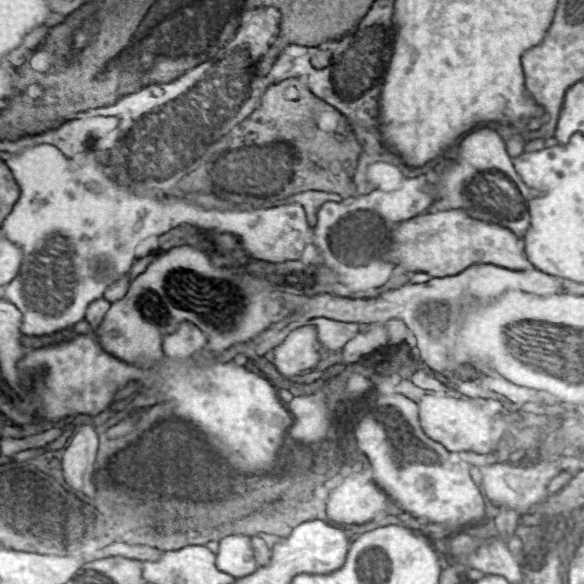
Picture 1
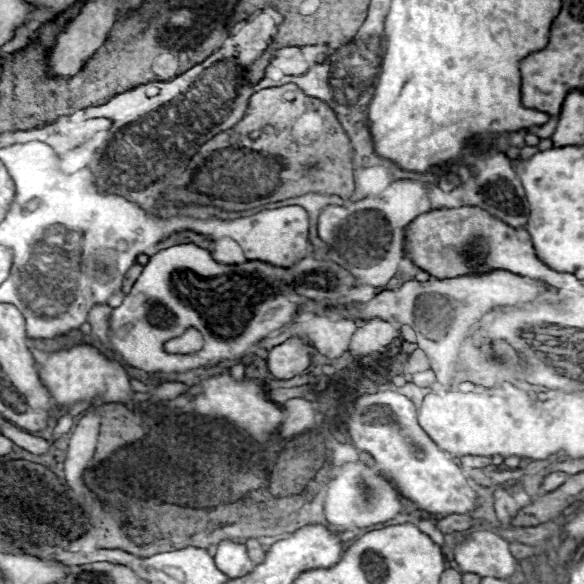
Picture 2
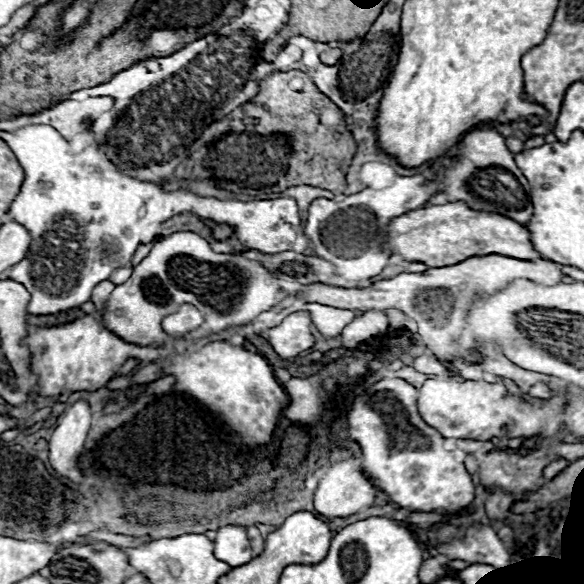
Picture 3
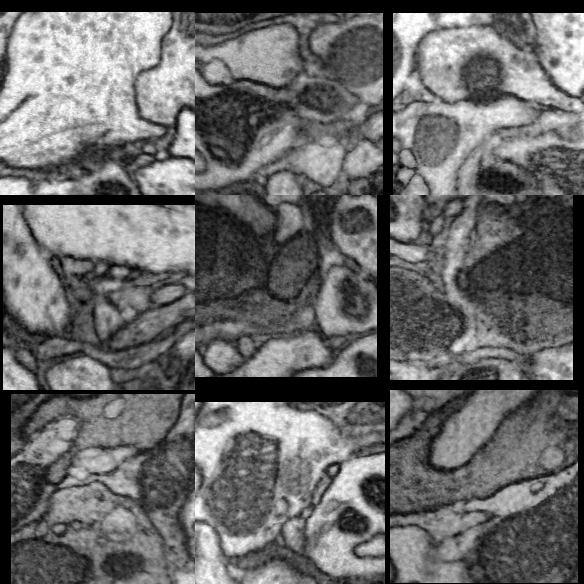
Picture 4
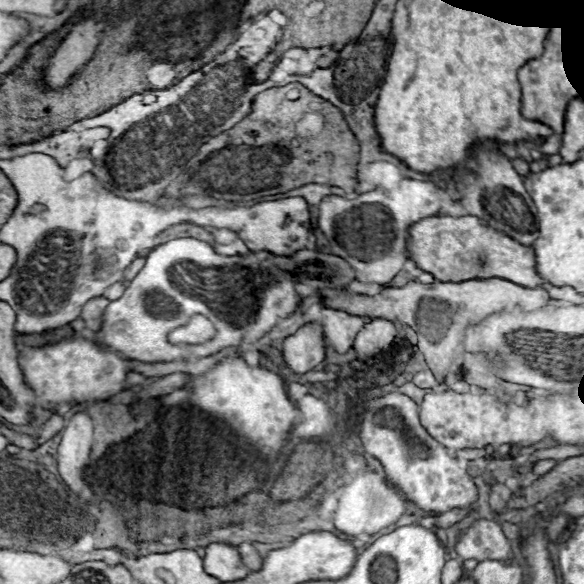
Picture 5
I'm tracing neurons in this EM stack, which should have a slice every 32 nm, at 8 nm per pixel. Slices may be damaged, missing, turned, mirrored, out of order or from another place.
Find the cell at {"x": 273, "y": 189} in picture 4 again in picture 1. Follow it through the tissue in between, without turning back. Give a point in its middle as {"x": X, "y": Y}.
{"x": 300, "y": 351}

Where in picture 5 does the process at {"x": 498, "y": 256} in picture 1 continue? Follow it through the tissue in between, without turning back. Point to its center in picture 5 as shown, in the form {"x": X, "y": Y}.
{"x": 452, "y": 249}

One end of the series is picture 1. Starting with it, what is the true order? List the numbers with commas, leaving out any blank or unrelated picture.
1, 3, 5, 2, 4

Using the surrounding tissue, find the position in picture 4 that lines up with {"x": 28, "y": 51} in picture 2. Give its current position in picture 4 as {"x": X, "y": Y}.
{"x": 415, "y": 442}

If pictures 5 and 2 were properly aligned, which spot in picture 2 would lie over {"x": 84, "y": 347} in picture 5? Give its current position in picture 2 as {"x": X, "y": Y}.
{"x": 92, "y": 352}

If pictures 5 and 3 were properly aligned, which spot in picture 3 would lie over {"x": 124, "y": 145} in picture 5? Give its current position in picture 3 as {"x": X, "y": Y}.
{"x": 126, "y": 118}

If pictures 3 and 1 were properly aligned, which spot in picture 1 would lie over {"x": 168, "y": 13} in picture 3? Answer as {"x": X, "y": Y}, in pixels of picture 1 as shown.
{"x": 168, "y": 39}

